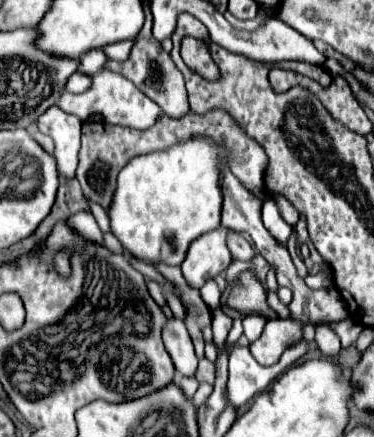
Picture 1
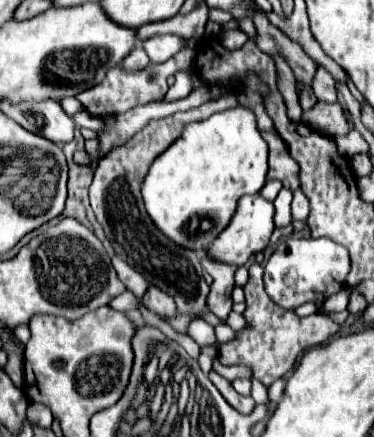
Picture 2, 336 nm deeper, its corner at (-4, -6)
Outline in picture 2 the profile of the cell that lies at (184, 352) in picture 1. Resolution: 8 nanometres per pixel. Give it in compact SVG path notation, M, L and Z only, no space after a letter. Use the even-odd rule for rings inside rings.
M151 286L151 288L145 292L145 296L143 296L143 306L145 306L147 310L155 312L155 314L157 314L159 318L163 318L163 320L169 320L169 318L173 318L173 316L177 314L175 302L173 302L167 294L163 294L163 290L159 290L159 288L155 288L155 286Z

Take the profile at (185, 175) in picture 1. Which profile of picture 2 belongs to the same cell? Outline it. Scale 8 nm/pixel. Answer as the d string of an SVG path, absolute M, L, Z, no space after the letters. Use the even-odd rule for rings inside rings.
M237 106L235 110L217 112L203 122L195 122L183 130L183 134L163 152L159 154L143 184L141 196L145 202L145 210L153 224L175 244L201 252L205 250L229 224L237 200L243 194L255 194L265 184L267 174L267 142L261 138L255 122L255 114L249 108Z

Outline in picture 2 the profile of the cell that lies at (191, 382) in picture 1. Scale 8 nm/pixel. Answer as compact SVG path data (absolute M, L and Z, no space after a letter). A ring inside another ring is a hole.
M203 348L201 356L199 356L199 366L201 366L201 370L205 374L211 370L211 362L213 362L215 356L217 356L217 350L215 348Z

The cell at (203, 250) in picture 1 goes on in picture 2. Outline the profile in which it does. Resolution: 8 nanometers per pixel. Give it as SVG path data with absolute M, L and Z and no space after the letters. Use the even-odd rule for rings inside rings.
M259 194L243 196L239 200L239 206L237 206L229 226L207 248L207 258L215 260L215 262L221 262L221 264L243 266L249 260L251 254L257 254L257 252L261 252L267 246L273 228L275 228L275 224L273 224L273 204L267 202L265 198L261 198Z

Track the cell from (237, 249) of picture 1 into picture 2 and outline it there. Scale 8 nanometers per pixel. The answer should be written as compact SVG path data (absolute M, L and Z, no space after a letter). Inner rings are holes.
M294 238L279 242L265 264L265 290L283 308L297 308L303 302L321 306L333 292L345 286L349 254L329 238Z

